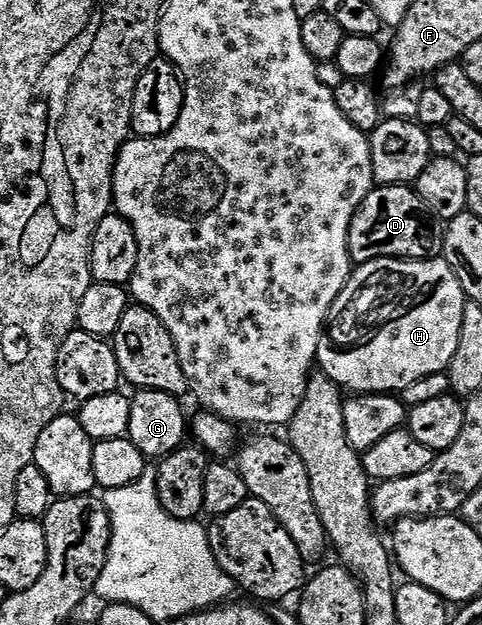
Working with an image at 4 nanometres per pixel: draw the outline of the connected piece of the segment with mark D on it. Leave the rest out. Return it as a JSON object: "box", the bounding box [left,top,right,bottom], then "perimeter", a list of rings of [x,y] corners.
{"box":[348,184,443,265],"perimeter":[[[404,184],[374,187],[356,210],[348,234],[350,258],[355,265],[385,256],[425,260],[441,253],[443,239],[439,221],[431,217],[417,191]]]}

